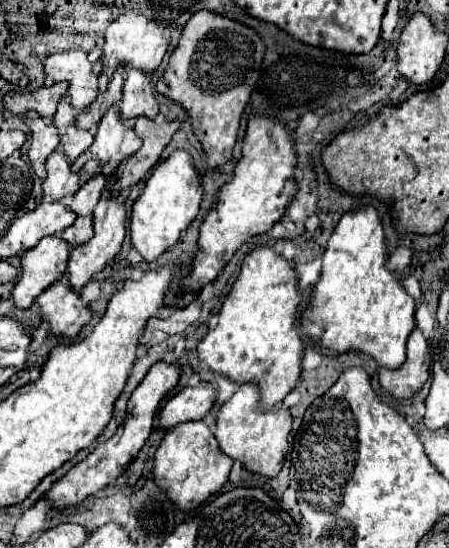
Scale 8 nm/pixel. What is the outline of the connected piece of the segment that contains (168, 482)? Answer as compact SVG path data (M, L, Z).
M202 420L184 422L166 432L166 436L154 456L152 478L154 478L156 486L166 492L168 500L176 504L176 508L194 510L202 502L206 502L208 496L216 494L228 482L232 464L234 464L234 460L228 458L226 454L222 454L214 434Z

